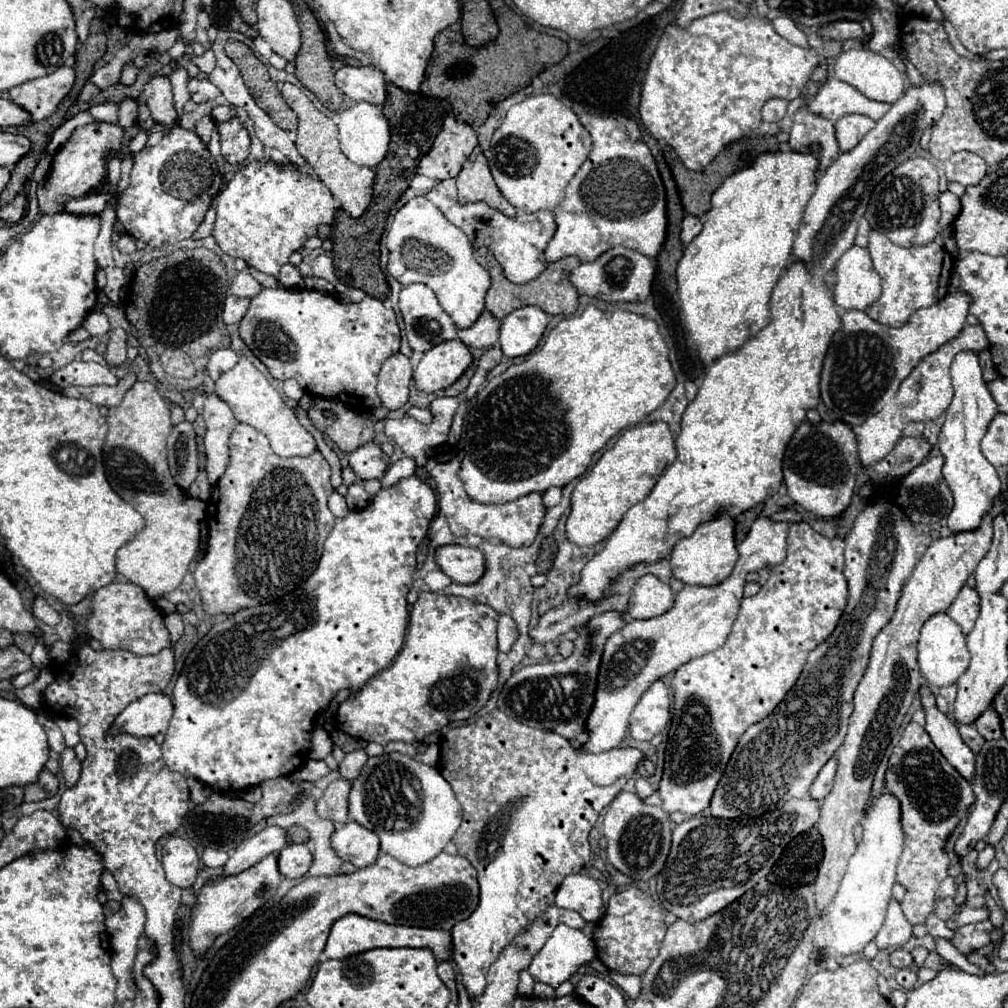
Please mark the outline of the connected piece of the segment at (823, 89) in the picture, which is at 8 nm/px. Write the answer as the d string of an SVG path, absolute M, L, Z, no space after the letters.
M827 79L807 103L807 109L811 113L829 121L837 121L845 113L861 113L877 121L881 115L885 115L885 111L889 111L889 107L889 103L865 99L865 95L861 95L855 87L839 79Z

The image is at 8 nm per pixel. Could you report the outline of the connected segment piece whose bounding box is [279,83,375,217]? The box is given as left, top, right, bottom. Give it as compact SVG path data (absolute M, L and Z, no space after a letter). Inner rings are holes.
M281 83L279 85L283 99L287 101L287 105L295 111L295 115L299 117L299 127L297 127L297 151L301 153L301 157L311 165L313 173L329 187L329 191L339 199L341 207L351 215L351 217L361 217L361 213L369 207L371 199L373 199L373 179L375 173L371 167L361 167L355 165L353 161L349 161L343 151L339 149L339 139L337 139L337 125L333 123L333 116L325 115L323 111L319 111L309 97L295 87L293 83Z

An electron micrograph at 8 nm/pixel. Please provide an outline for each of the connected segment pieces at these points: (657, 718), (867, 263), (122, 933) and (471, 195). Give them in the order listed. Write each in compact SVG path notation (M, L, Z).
M657 679L639 699L631 713L629 731L637 741L649 741L653 735L661 733L671 719L669 691L661 679Z
M853 245L835 267L835 303L841 309L867 309L881 295L881 279L865 247Z
M133 899L121 901L121 909L107 917L105 921L107 933L111 937L111 947L113 947L113 957L111 957L111 967L113 975L117 979L117 1001L123 1003L125 999L135 999L137 985L133 979L133 961L137 955L139 939L143 935L145 927L145 911L133 903Z
M479 153L469 167L461 169L457 175L457 191L461 203L485 201L505 215L515 215L515 207L497 189L483 153Z

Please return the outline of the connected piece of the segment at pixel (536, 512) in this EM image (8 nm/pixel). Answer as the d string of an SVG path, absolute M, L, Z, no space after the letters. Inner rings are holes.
M451 453L451 455L441 457L441 463L439 463L439 455L437 455L437 457L431 457L429 463L425 465L429 475L435 479L437 505L439 505L439 511L443 511L443 515L447 517L447 523L449 523L449 529L453 531L453 535L469 537L469 533L471 533L471 535L479 535L483 539L501 539L509 547L531 545L537 537L537 531L539 531L543 515L545 515L541 495L539 493L529 493L525 497L519 497L511 503L501 503L501 505L477 503L477 501L473 501L465 495L463 483L457 477L461 457L463 457L463 453ZM441 481L443 481L443 489L441 489Z

